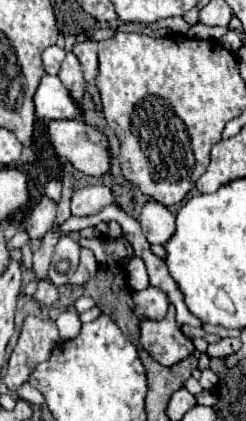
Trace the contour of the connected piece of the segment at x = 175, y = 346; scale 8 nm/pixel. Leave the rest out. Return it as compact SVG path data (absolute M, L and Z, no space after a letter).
M169 305L169 311L163 319L141 321L141 345L153 359L157 359L165 367L179 363L195 351L191 339L183 335L175 321L173 305Z

